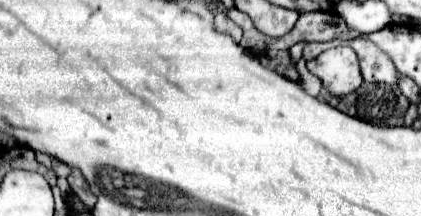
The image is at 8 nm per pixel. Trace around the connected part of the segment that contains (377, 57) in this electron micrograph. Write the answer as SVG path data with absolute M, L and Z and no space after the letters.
M355 38L355 40L349 40L345 44L357 52L361 76L365 82L383 82L383 84L397 82L395 66L379 48L375 48L375 44L371 44L365 38Z

